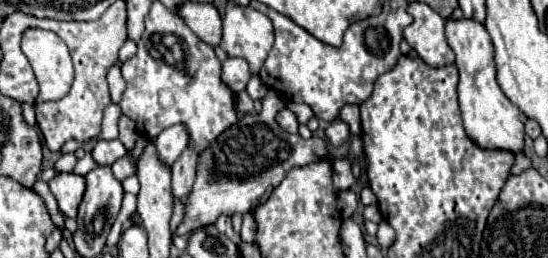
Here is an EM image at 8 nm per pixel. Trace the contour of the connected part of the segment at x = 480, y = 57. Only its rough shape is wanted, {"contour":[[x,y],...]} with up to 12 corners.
{"contour":[[448,18],[466,134],[522,152],[524,122],[496,82],[484,24]]}

